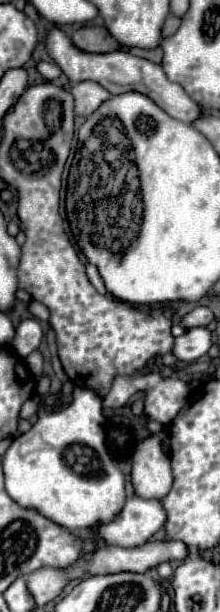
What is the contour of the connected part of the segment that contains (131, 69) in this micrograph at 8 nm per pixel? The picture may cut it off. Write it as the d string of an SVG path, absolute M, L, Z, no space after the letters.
M55 28L49 36L47 36L47 50L51 54L51 58L55 60L55 64L63 70L63 74L69 76L71 82L83 82L83 80L93 80L97 84L101 84L109 94L123 94L123 92L141 92L145 96L149 96L159 108L163 108L171 118L181 120L185 124L193 124L197 118L201 118L201 108L199 104L189 98L185 94L185 90L171 82L163 68L137 58L129 52L107 52L107 54L87 54L81 50L75 50L75 46L71 46L71 40L65 36L65 32L61 32L59 28Z

